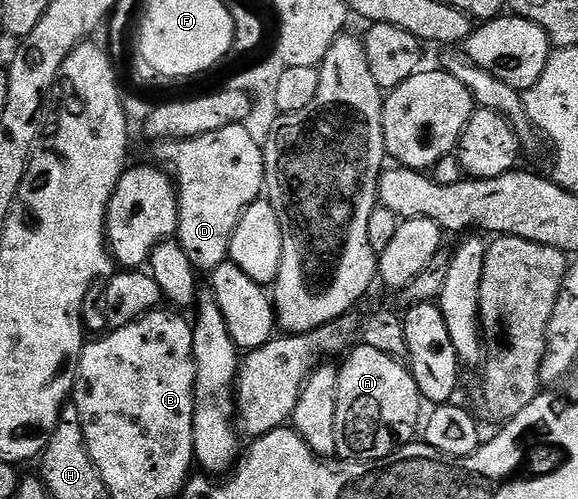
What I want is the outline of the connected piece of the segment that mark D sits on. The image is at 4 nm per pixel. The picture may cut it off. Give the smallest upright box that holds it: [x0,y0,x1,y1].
[162,125,265,272]

